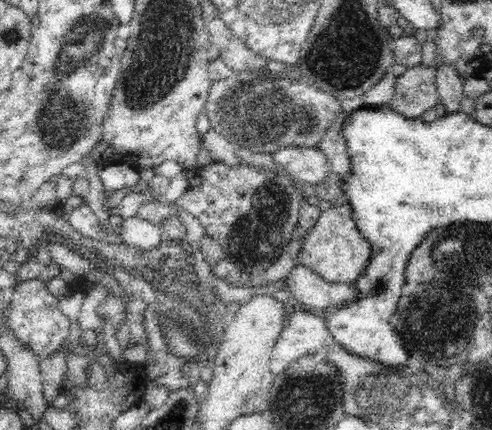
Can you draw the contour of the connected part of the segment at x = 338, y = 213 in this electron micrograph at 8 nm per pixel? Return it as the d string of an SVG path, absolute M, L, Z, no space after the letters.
M340 202L336 206L321 210L315 226L305 236L302 251L298 254L300 264L297 266L314 270L328 282L350 283L362 277L371 255L372 246L356 225L352 205Z

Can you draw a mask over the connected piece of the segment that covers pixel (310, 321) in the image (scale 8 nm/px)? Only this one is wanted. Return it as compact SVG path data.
M297 307L288 316L270 357L270 373L284 372L292 362L310 353L323 353L326 340L334 342L322 313Z

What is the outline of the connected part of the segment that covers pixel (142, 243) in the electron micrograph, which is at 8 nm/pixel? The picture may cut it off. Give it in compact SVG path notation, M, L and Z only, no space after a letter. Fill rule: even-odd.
M138 216L124 219L118 227L112 227L110 231L110 234L120 235L123 243L138 246L142 251L157 248L165 239L158 225L154 226L152 222Z

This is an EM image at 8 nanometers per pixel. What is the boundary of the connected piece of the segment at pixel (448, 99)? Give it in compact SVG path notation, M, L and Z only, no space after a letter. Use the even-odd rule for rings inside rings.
M442 64L435 68L436 70L436 84L439 92L439 100L445 108L447 114L456 114L462 111L460 107L460 100L462 100L463 80L459 78L457 72L447 64Z

